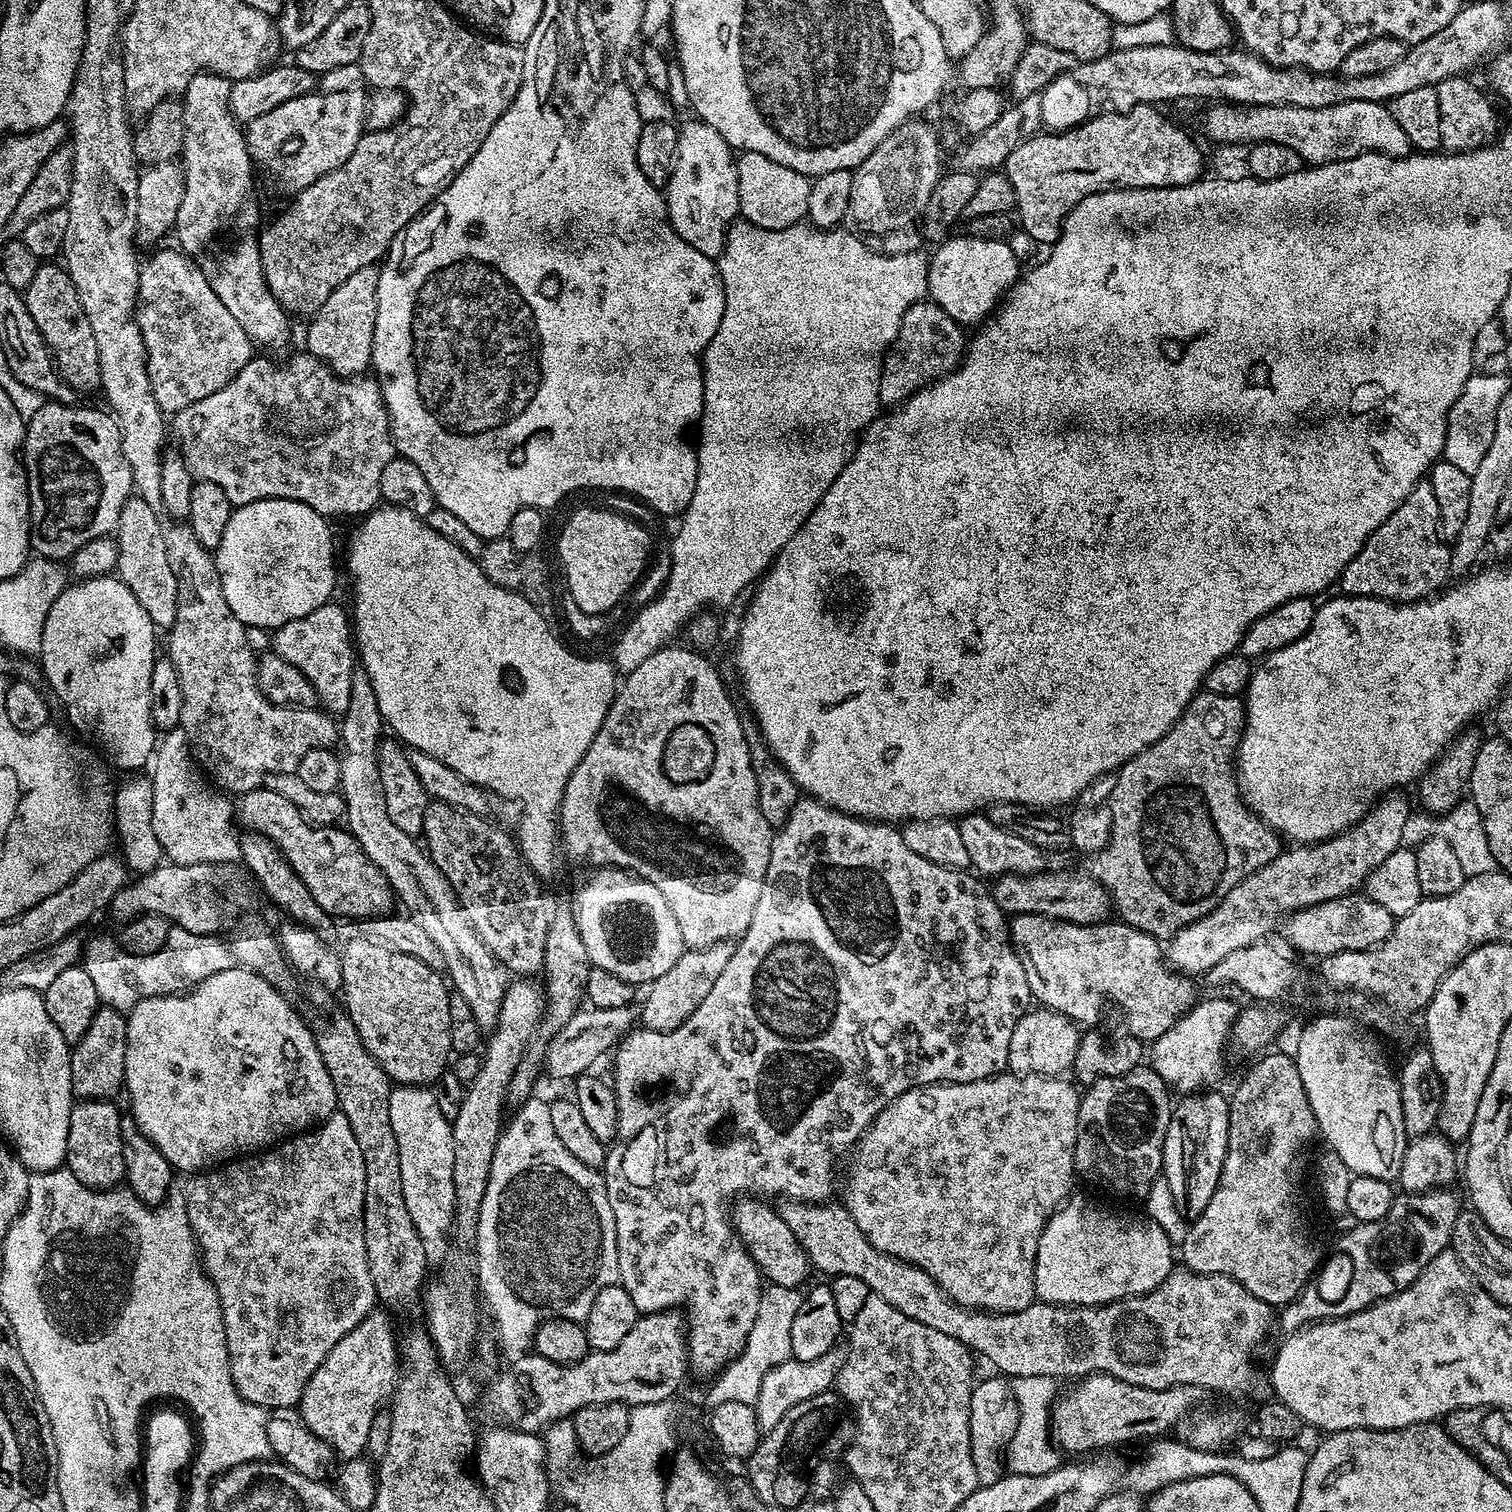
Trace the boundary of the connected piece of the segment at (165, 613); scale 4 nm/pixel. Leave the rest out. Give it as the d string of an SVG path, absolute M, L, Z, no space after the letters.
M131 495L122 506L122 514L118 514L118 522L114 539L118 558L114 569L115 575L126 586L130 586L130 594L138 598L142 610L150 614L150 622L157 629L171 628L178 612L178 581L174 579L174 569L170 567L170 557L166 555L165 525L157 509L150 506L141 496Z

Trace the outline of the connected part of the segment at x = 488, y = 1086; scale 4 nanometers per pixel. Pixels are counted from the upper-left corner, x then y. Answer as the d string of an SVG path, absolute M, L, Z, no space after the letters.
M516 978L511 981L504 989L502 1006L498 1014L496 1027L491 1029L489 1038L482 1048L482 1059L478 1074L467 1085L462 1106L458 1106L458 1114L451 1120L452 1138L454 1140L454 1198L456 1199L456 1218L455 1223L460 1224L468 1230L475 1229L480 1221L480 1211L482 1210L482 1198L486 1194L486 1182L490 1178L490 1166L494 1158L496 1143L500 1141L501 1131L506 1123L504 1108L506 1109L506 1097L510 1078L518 1064L518 1058L522 1058L522 1050L526 1050L526 1042L536 1032L536 1027L540 1024L540 1018L546 1011L546 997L539 983L533 982L528 978Z

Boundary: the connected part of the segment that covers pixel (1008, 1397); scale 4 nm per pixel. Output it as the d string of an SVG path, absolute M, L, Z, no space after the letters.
M993 1376L973 1387L970 1400L970 1450L979 1487L993 1485L1006 1475L1007 1452L1018 1428L1018 1406L1011 1383L1002 1376Z

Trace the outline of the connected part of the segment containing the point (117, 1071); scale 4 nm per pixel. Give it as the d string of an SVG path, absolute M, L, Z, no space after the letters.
M99 1007L94 1014L94 1022L90 1022L90 1030L86 1030L86 1034L82 1034L82 1038L71 1049L70 1055L70 1082L72 1083L73 1097L80 1100L112 1100L116 1091L124 1088L124 1071L126 1070L126 1046L128 1045L128 1018L125 1013L114 1010L113 1008Z

